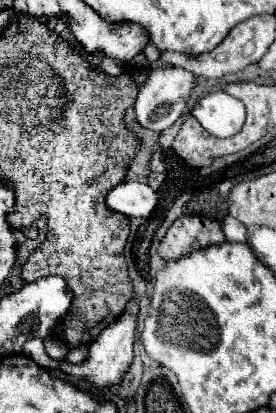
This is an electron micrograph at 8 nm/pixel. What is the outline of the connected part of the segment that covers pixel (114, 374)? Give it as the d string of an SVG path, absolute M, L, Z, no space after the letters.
M131 298L129 304L125 306L125 312L123 312L115 322L111 322L109 326L105 326L105 328L101 330L101 334L93 340L93 344L89 344L87 356L85 356L85 360L83 360L81 364L70 364L64 360L53 360L47 355L43 340L39 338L28 340L24 344L23 353L41 367L63 370L63 372L71 374L71 376L85 378L85 380L91 382L95 388L107 388L107 386L119 384L119 382L125 378L125 374L127 374L127 370L129 370L129 366L131 366L131 362L133 362L133 344L135 344L137 314L139 314L137 298Z

